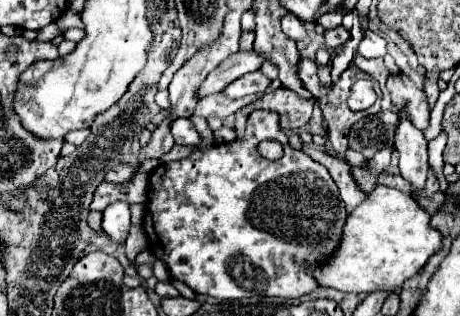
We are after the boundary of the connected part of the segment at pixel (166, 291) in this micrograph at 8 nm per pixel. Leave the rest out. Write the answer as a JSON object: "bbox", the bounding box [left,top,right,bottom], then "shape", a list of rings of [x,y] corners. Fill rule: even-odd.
{"bbox":[154,279,180,298],"shape":[[[171,279],[159,281],[154,289],[159,298],[164,297],[180,297],[179,291],[171,284]]]}

